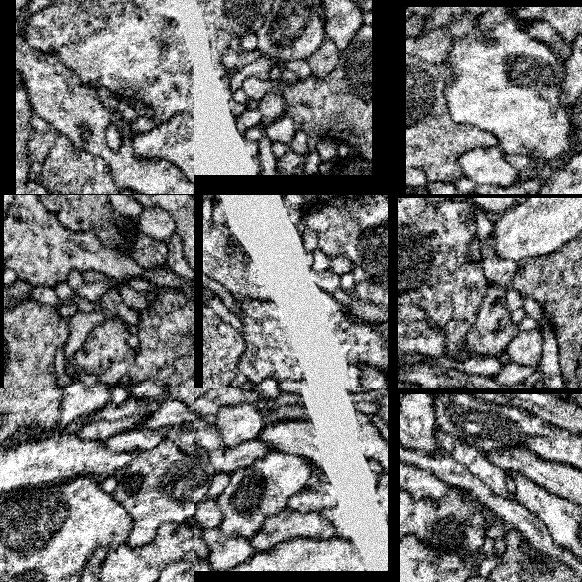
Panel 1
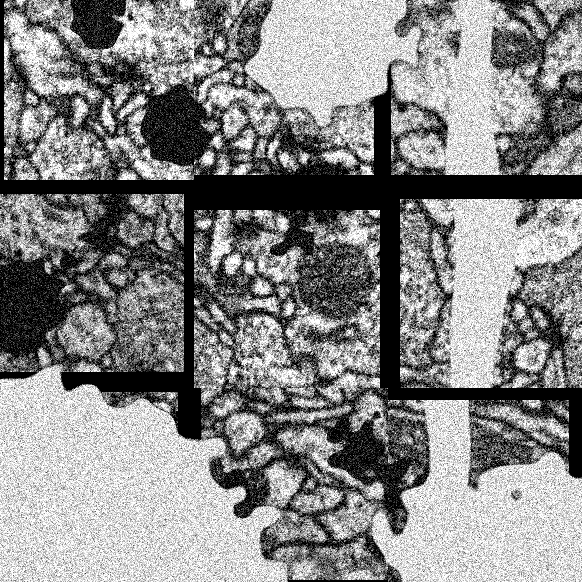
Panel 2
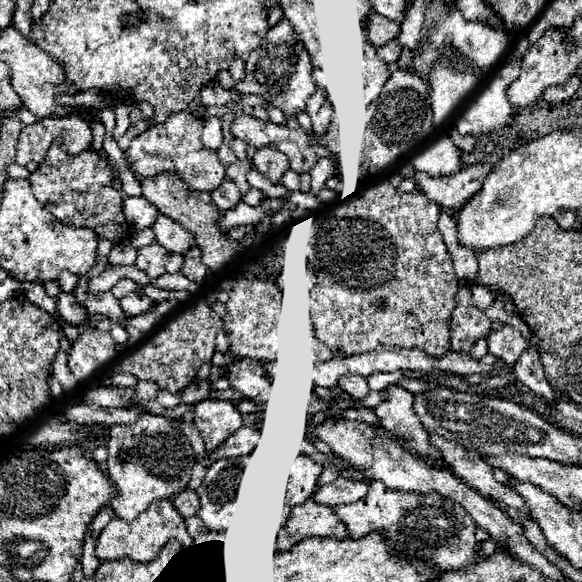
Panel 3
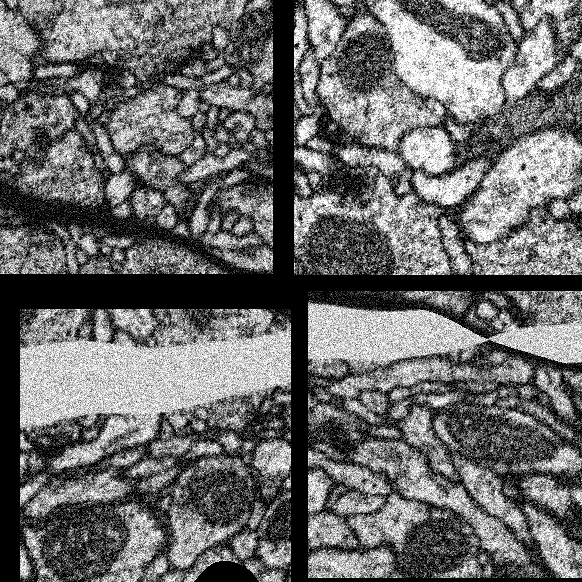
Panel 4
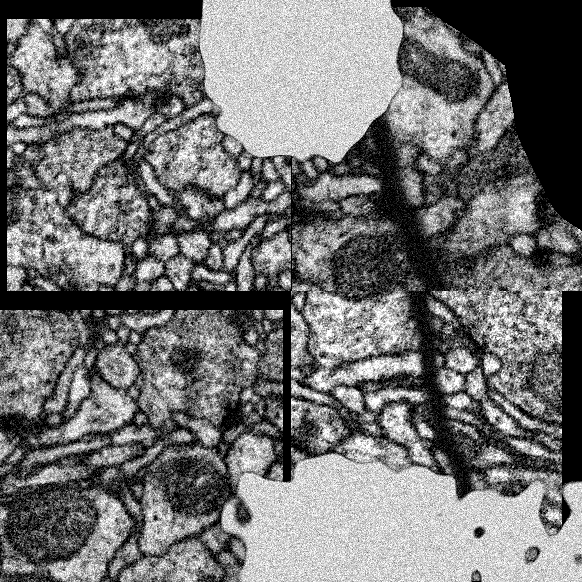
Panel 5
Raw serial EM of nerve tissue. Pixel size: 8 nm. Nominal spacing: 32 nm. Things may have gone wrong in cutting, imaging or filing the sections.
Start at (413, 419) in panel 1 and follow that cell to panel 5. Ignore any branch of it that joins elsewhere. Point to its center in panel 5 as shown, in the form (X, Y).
(397, 419)

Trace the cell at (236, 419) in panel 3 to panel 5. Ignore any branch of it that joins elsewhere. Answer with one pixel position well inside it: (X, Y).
(251, 458)

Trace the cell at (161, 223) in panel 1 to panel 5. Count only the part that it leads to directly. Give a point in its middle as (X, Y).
(195, 246)

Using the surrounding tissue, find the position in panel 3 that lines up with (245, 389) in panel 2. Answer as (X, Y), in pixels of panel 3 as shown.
(220, 378)

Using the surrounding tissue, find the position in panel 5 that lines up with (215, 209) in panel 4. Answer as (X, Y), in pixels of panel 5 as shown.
(262, 259)

